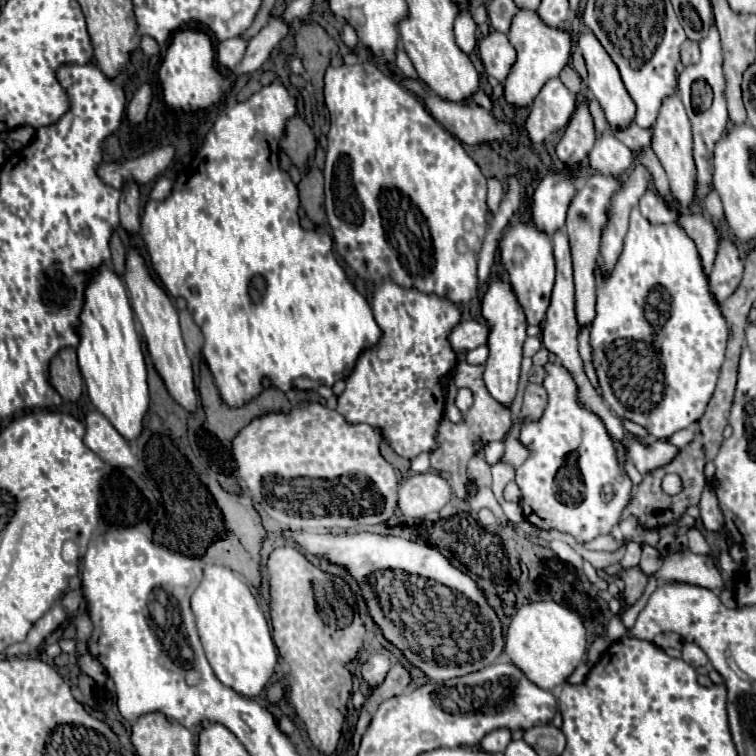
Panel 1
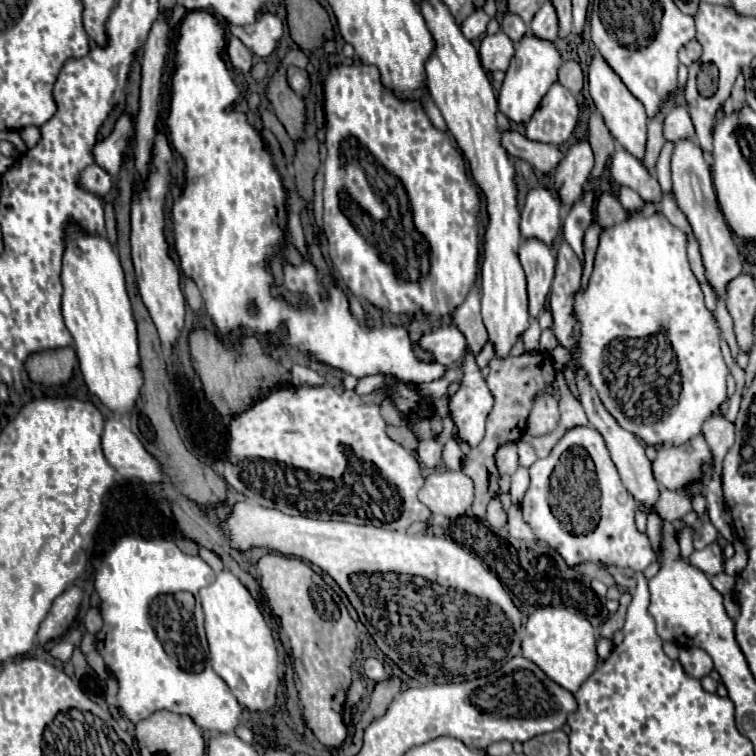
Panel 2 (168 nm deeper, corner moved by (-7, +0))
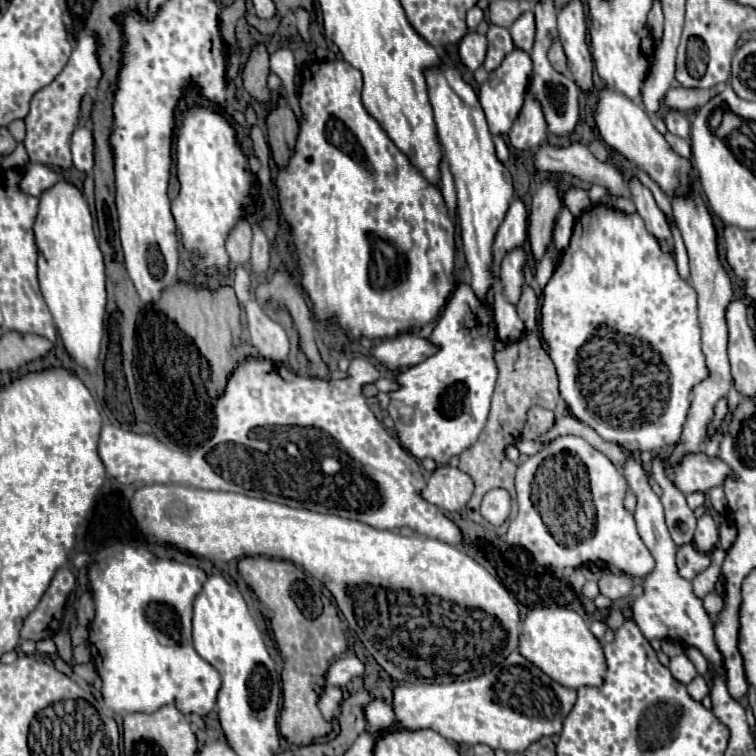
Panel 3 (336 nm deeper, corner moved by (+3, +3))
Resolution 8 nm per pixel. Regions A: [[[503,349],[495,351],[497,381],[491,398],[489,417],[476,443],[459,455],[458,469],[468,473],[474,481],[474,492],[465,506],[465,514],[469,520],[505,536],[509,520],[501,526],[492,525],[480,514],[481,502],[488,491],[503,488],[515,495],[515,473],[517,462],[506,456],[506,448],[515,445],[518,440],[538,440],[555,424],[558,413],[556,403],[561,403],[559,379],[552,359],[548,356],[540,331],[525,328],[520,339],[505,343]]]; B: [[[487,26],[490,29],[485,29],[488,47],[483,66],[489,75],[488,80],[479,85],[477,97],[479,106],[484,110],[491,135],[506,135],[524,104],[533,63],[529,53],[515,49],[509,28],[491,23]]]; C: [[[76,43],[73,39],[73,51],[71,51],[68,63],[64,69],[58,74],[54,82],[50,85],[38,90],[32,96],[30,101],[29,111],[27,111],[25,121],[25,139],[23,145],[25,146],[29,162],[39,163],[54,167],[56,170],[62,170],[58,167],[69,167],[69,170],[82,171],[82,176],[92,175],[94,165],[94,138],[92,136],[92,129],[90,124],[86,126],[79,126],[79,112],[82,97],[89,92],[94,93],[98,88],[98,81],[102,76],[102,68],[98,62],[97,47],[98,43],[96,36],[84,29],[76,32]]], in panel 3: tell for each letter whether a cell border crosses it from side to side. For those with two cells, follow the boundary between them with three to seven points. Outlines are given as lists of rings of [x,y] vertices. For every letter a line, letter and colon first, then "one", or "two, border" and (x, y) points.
A: two, border (555, 410), (533, 405), (526, 412), (521, 437)
B: two, border (514, 47), (501, 61), (489, 74)
C: two, border (78, 125), (70, 135), (70, 157), (73, 168)

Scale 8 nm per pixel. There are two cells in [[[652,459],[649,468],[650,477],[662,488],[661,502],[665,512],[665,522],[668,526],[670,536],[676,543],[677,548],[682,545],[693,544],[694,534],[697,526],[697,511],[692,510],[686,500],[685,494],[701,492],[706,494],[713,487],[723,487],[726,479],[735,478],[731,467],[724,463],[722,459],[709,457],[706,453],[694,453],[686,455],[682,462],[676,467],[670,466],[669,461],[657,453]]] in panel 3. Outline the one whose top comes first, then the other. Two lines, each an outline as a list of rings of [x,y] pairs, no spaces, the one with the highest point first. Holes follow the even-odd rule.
[[[706,453],[686,455],[676,467],[666,464],[666,474],[675,487],[684,494],[706,494],[713,487],[723,487],[726,479],[735,478],[731,467],[722,459],[709,457]]]
[[[657,453],[652,459],[649,468],[650,477],[662,488],[661,502],[665,512],[665,522],[670,536],[677,548],[682,545],[693,544],[697,526],[697,511],[692,510],[686,500],[686,496],[679,491],[666,474],[666,458]]]

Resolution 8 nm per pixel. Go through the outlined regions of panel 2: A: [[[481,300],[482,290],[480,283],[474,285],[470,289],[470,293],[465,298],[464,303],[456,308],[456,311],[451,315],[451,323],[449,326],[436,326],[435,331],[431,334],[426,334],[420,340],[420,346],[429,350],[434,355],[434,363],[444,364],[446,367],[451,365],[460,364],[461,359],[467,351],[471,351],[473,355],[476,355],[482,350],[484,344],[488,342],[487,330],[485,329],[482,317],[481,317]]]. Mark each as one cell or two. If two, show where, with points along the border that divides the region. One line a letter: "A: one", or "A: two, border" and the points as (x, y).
A: two, border (450, 323), (454, 324), (463, 333), (469, 350)

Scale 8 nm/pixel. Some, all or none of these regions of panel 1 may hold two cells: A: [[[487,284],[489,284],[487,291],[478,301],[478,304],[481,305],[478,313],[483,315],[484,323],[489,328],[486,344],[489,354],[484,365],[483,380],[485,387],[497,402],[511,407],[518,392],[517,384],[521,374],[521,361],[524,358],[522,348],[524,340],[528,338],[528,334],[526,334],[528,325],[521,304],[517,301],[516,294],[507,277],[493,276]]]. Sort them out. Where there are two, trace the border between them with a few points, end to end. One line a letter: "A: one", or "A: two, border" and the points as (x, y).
A: one

